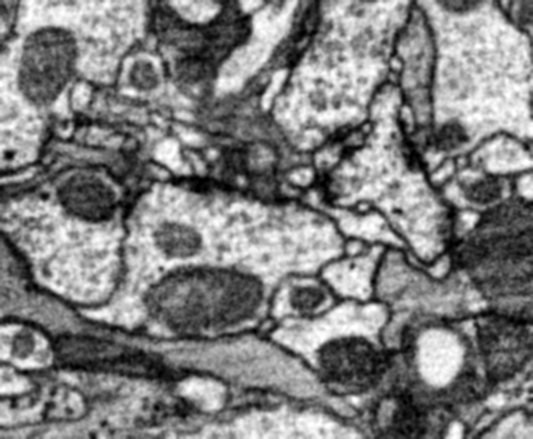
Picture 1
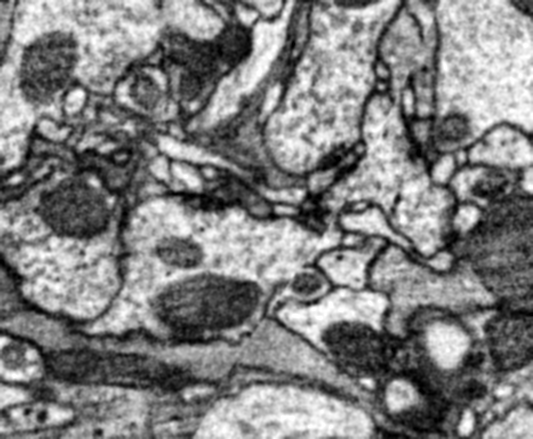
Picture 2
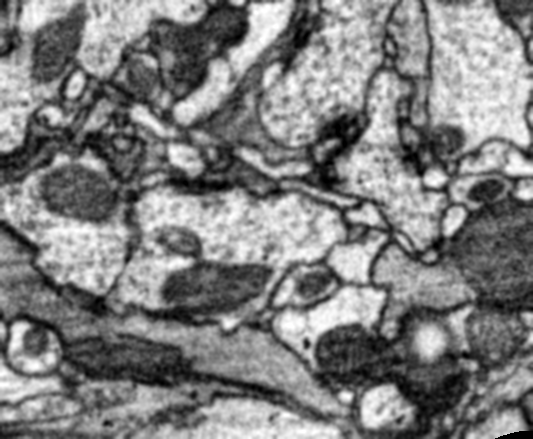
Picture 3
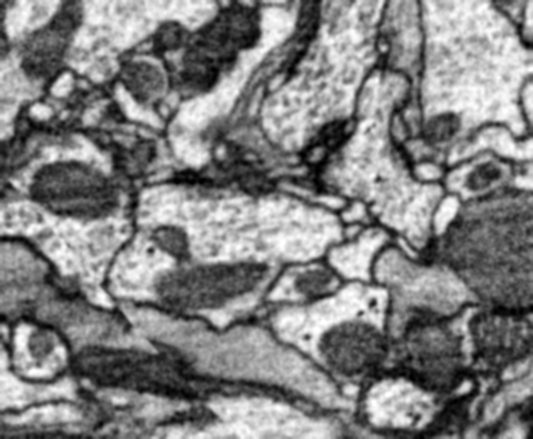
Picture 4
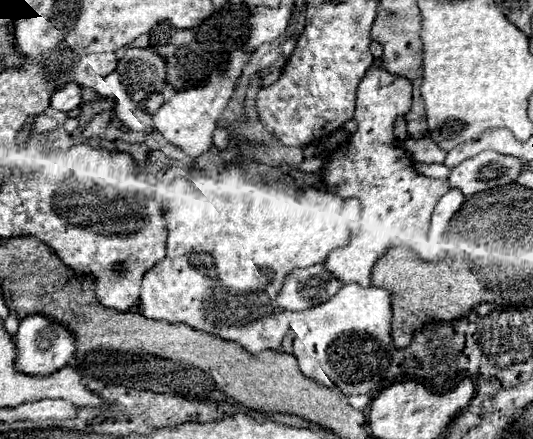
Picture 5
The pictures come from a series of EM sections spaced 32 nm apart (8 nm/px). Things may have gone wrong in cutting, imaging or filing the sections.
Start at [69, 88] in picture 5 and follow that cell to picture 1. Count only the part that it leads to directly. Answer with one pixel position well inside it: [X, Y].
[82, 95]

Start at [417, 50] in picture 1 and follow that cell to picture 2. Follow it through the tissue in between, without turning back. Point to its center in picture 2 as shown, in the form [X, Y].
[401, 51]

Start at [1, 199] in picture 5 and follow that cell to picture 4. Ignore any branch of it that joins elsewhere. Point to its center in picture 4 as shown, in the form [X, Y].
[65, 200]

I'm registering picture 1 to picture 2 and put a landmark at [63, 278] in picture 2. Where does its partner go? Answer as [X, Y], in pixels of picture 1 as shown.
[77, 260]

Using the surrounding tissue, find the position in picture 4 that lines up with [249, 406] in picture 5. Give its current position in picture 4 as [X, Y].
[218, 381]

